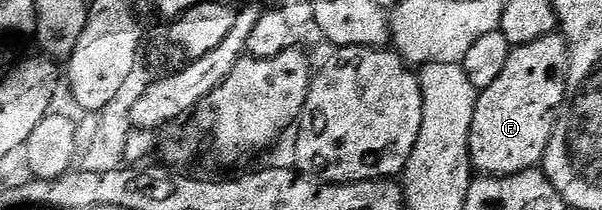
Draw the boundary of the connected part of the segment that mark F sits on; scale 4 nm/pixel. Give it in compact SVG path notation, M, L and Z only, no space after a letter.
M562 33L546 34L541 40L514 47L505 72L480 93L471 129L472 167L483 176L536 169L543 161L553 133L551 121L555 109L564 105L568 94L569 43Z

